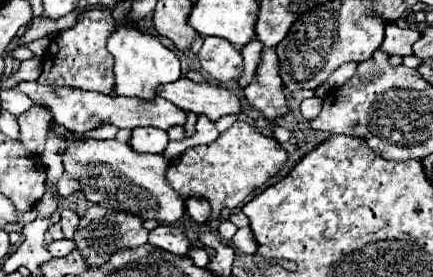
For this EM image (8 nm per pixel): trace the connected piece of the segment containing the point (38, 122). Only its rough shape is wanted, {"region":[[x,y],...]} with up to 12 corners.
{"region":[[36,105],[18,117],[20,143],[44,151],[52,113]]}

